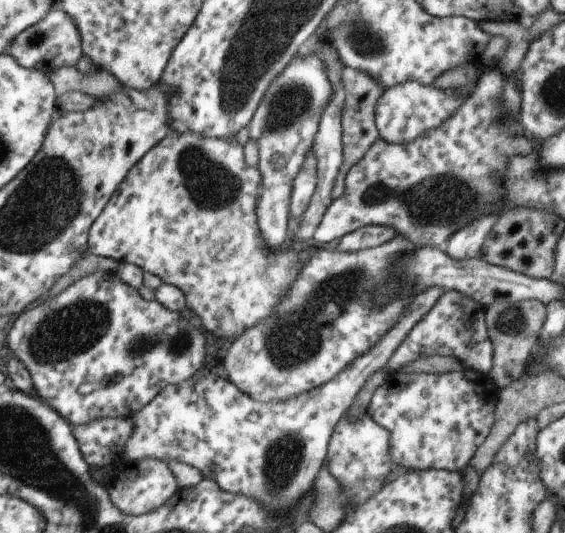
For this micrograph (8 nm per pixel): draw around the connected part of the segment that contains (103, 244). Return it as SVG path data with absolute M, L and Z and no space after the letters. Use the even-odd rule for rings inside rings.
M168 132L160 143L156 144L155 147L152 147L148 152L146 152L146 154L142 156L136 164L134 164L133 168L128 171L128 174L126 174L126 176L122 179L122 182L118 185L117 192L110 196L110 200L106 203L104 210L102 210L102 212L98 215L98 218L96 218L96 220L92 223L88 235L88 254L98 255L99 257L108 257L122 263L135 264L136 266L142 268L143 271L148 271L156 276L159 276L163 283L177 286L184 293L185 306L191 311L194 311L194 314L200 318L202 330L210 332L210 334L212 334L212 336L216 336L216 338L228 338L228 340L236 340L236 338L246 329L256 326L263 318L270 317L273 314L277 304L280 303L281 299L287 294L287 289L294 284L294 281L297 279L299 272L303 269L304 264L299 259L299 254L296 247L291 246L289 249L284 250L284 252L269 251L267 246L263 243L262 233L259 231L259 224L257 221L259 219L257 215L257 204L261 195L261 172L257 168L246 164L245 156L243 155L243 148L244 147L240 146L234 137L229 140L209 139L196 133L184 133L181 135L180 133Z

